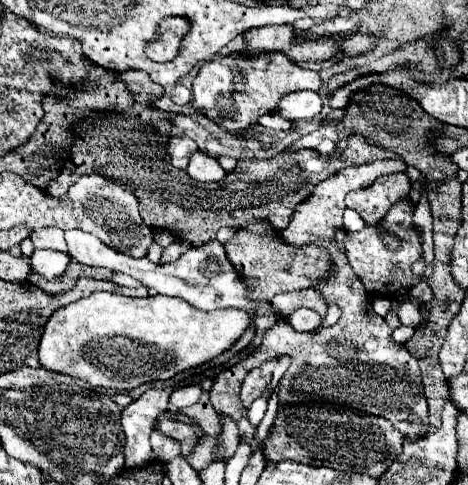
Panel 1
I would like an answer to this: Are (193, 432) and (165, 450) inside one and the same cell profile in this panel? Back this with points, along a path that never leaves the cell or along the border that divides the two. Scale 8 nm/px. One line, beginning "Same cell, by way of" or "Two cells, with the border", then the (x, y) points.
Two cells, with the border (154, 430), (159, 430), (160, 432), (162, 432), (163, 435), (171, 437), (171, 439), (176, 439), (179, 442), (179, 445), (181, 446), (183, 455)

